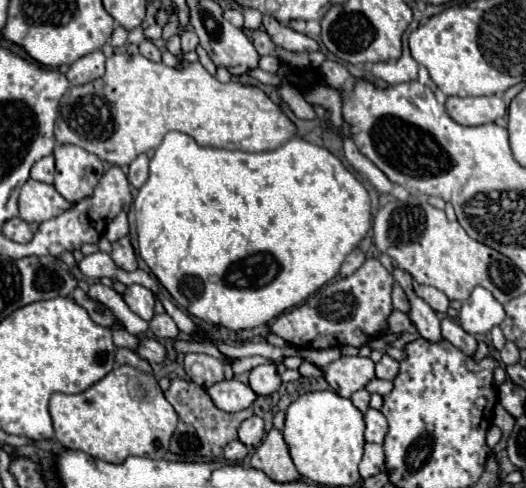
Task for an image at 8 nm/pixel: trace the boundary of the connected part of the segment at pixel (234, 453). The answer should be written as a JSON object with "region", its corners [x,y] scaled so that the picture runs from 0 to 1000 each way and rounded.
{"region":[[[441,904],[441,908],[433,908],[433,912],[426,916],[426,936],[430,936],[433,945],[460,945],[468,932],[471,932],[471,920],[468,920],[468,912],[456,908],[456,904]]]}

